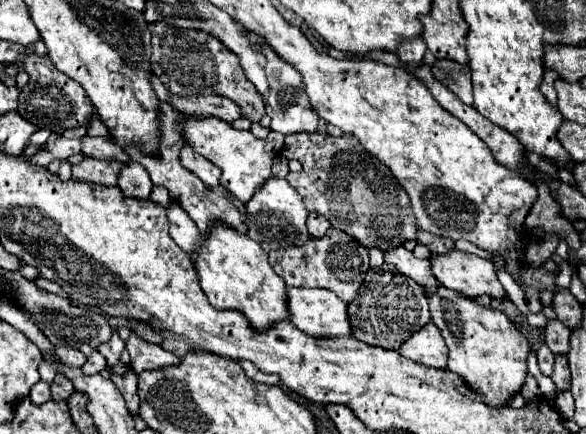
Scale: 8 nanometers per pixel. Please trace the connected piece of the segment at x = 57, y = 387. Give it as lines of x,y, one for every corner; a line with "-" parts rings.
55,376
55,382
51,384
51,396
53,396
53,400
67,400
69,398
69,394
73,392
73,388
69,388
69,390
63,390
63,376

